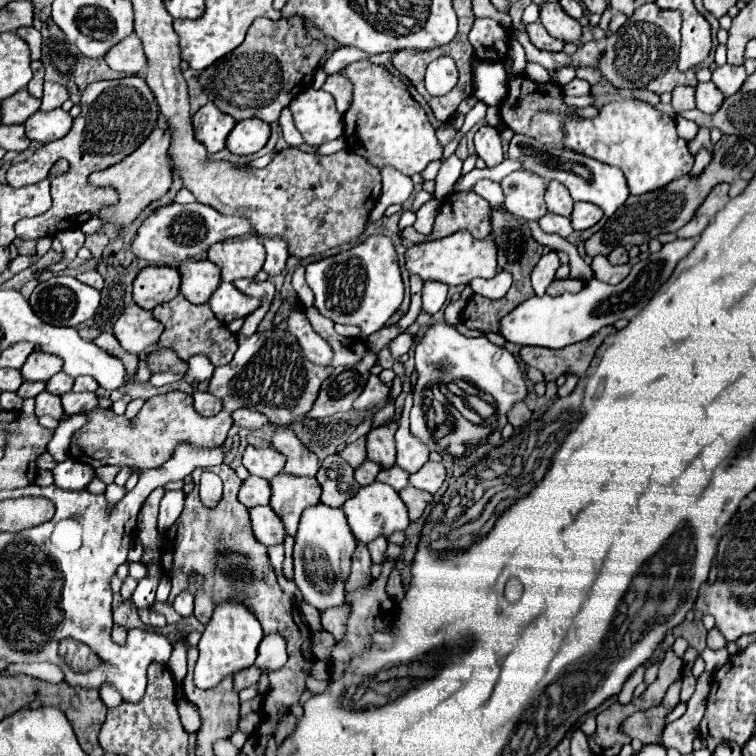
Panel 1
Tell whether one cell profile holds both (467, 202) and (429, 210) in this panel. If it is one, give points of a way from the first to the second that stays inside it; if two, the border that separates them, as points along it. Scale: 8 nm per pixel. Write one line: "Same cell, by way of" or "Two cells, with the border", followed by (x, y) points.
Two cells, with the border (413, 226), (418, 233), (429, 235), (433, 231), (433, 223), (435, 223), (442, 202)

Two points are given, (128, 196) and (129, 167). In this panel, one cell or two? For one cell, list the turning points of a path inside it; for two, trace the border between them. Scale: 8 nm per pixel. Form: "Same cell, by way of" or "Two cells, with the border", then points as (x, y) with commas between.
Same cell, by way of (130, 182)

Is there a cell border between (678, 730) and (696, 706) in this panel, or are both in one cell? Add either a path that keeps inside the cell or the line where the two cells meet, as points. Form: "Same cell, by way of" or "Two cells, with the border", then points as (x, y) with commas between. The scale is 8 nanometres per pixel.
Same cell, by way of (690, 720)

